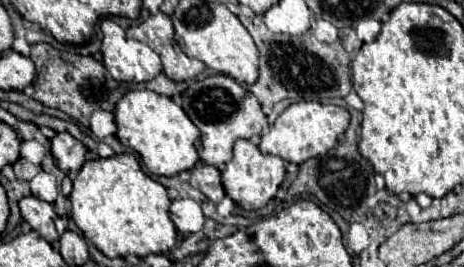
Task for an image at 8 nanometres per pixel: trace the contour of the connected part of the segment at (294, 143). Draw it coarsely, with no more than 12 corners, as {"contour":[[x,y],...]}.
{"contour":[[289,105],[261,153],[289,163],[325,155],[347,131],[345,107]]}

